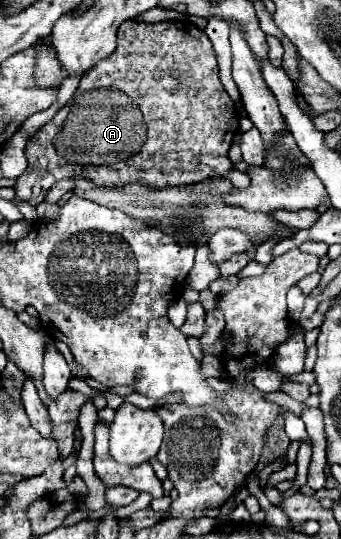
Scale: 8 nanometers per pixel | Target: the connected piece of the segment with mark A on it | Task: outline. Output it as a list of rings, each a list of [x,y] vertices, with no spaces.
[[[124,21],[118,29],[118,47],[112,53],[112,57],[102,59],[94,69],[90,69],[82,79],[80,79],[80,87],[74,93],[74,97],[54,115],[52,121],[48,121],[40,131],[36,131],[34,139],[28,141],[26,145],[26,155],[48,155],[48,163],[40,163],[36,161],[36,165],[28,165],[26,173],[18,177],[16,183],[16,195],[24,201],[28,201],[30,205],[38,205],[44,201],[48,189],[54,187],[56,181],[62,179],[74,179],[74,177],[84,177],[92,183],[96,183],[98,187],[124,187],[124,183],[140,183],[140,185],[148,185],[154,189],[166,189],[166,187],[178,187],[178,185],[192,185],[192,183],[200,183],[204,179],[216,179],[216,177],[224,177],[228,179],[234,187],[244,189],[250,185],[250,179],[246,173],[238,171],[232,167],[232,163],[228,161],[228,149],[234,141],[234,135],[238,131],[238,113],[236,113],[236,105],[234,101],[228,97],[228,93],[224,91],[220,79],[218,79],[218,63],[216,63],[216,53],[214,47],[208,39],[208,35],[198,29],[196,25],[192,25],[190,21],[166,21],[166,23],[136,23],[136,21]]]

